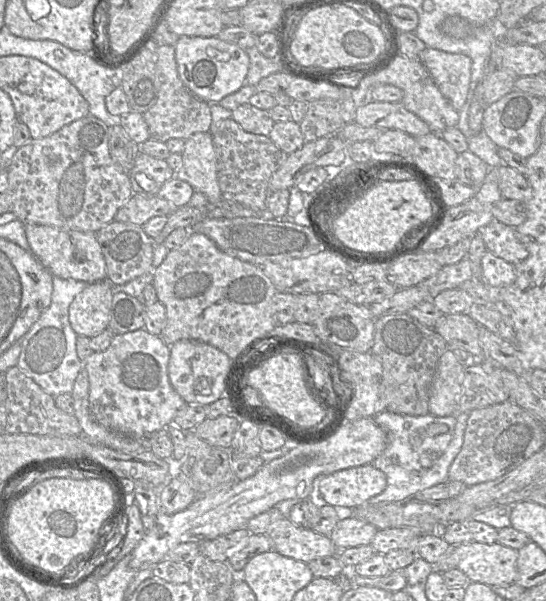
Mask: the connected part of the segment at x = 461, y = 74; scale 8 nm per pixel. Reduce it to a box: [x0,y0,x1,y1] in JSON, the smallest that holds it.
[422,47,471,112]

